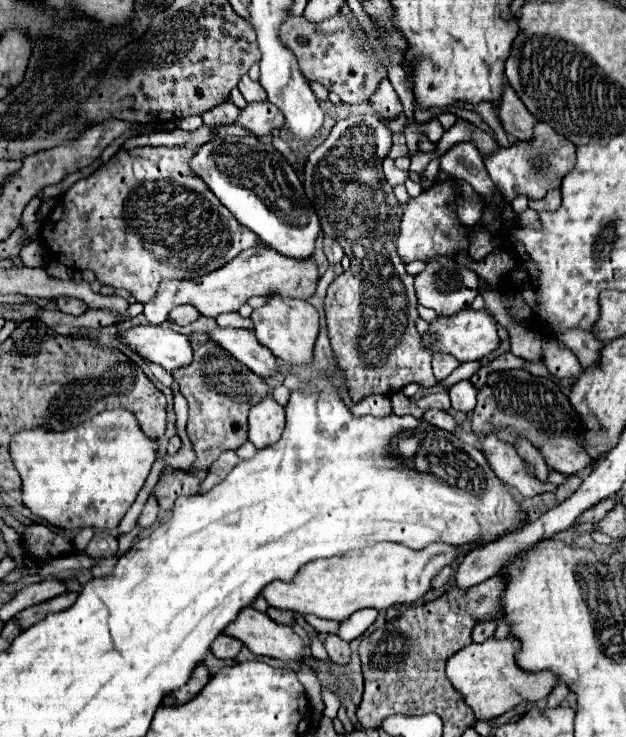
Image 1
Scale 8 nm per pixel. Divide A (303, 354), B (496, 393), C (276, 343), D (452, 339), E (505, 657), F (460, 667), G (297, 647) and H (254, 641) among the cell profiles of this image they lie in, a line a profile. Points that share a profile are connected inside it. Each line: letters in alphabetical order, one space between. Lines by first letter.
A C
B
D
E F
G H

